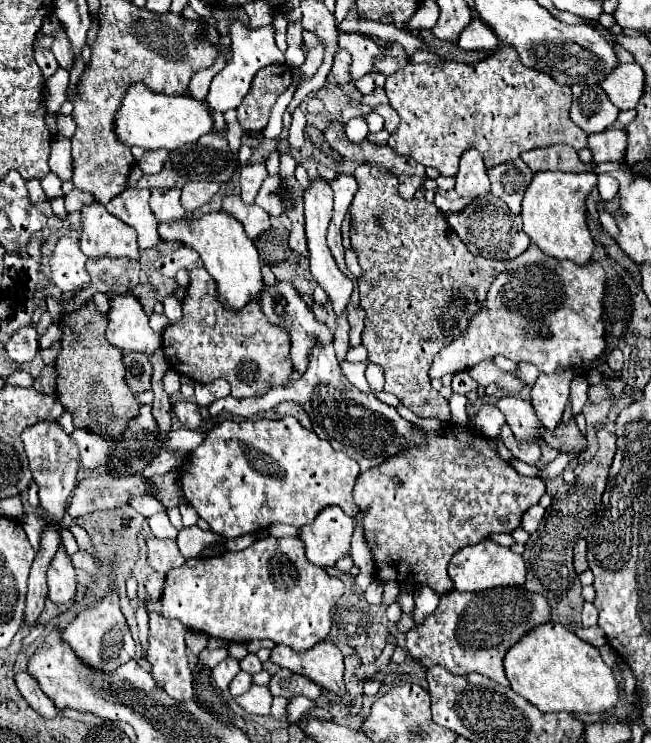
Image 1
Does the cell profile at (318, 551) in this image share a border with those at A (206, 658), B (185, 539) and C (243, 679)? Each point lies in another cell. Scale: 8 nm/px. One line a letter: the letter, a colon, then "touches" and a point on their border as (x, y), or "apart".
A: apart
B: apart
C: apart

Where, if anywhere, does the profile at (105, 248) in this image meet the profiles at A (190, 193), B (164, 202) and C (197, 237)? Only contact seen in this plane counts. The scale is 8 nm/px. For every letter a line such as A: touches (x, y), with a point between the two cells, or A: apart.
A: apart
B: apart
C: apart

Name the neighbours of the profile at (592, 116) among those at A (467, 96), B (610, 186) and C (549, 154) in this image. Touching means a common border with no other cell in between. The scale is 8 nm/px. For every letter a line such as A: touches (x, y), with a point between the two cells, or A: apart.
A: touches (569, 113)
B: apart
C: apart

